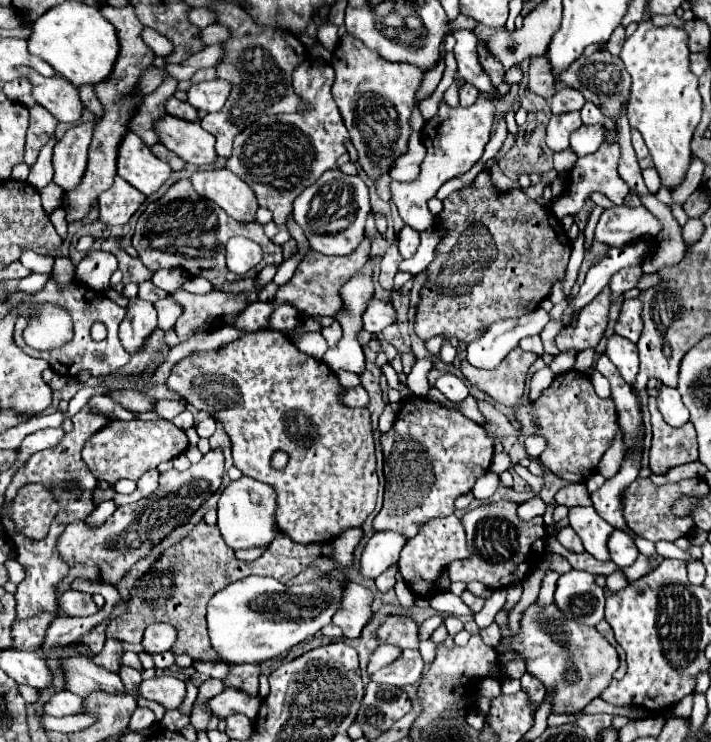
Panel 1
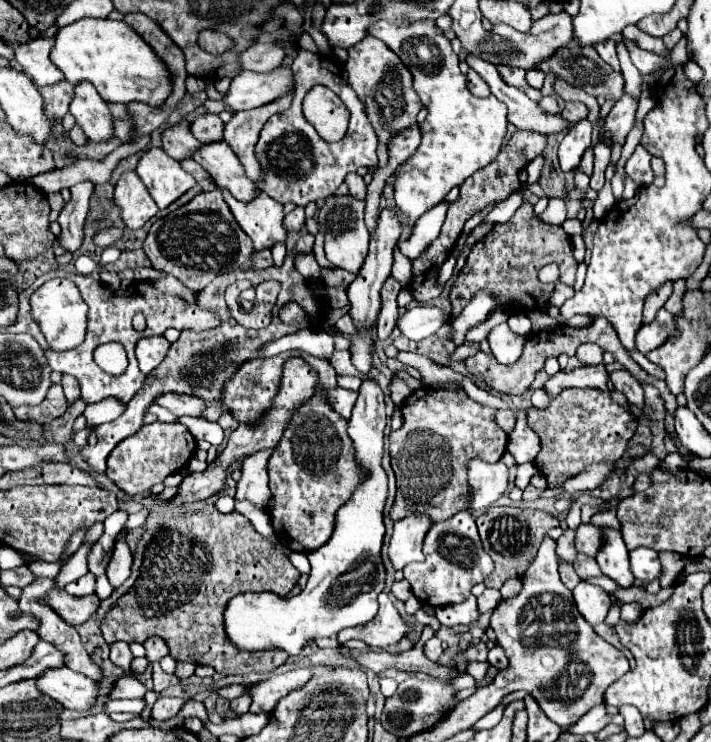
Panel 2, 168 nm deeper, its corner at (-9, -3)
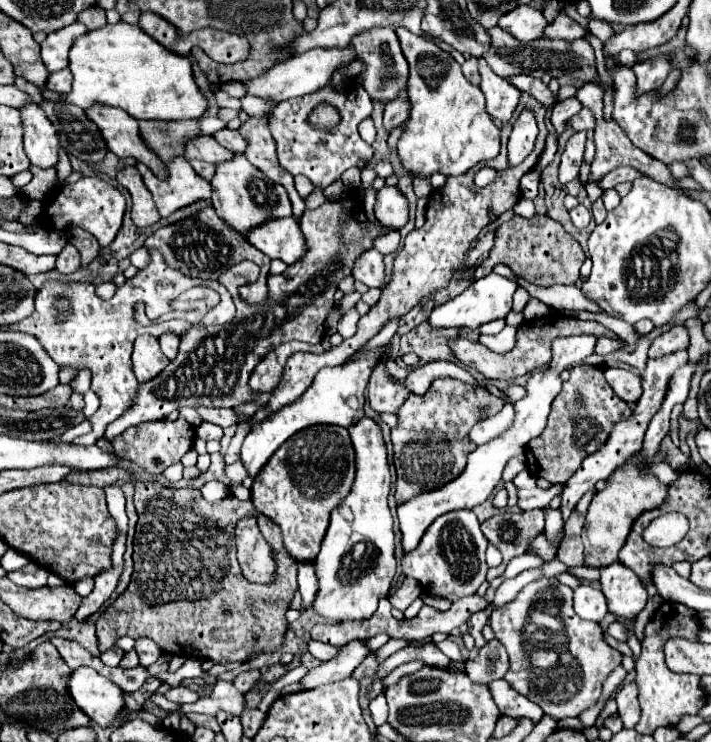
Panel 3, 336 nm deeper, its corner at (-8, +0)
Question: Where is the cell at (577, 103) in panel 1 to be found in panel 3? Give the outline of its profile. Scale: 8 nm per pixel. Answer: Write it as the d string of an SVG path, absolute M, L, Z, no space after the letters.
M567 98L567 100L561 100L553 106L553 112L551 112L551 124L555 128L555 136L559 138L563 132L565 132L565 126L569 122L569 118L573 118L579 110L581 110L581 102L577 102L577 98Z

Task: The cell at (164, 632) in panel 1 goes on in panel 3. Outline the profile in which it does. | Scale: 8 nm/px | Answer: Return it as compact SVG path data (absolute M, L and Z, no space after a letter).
M137 638L135 652L139 654L139 664L143 668L149 668L163 654L163 650L153 640L149 640L149 638Z

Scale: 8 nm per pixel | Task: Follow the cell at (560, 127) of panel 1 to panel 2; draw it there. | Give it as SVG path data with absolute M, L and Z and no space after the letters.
M588 119L578 121L576 125L572 125L558 149L558 159L560 159L560 167L562 171L572 171L578 167L582 153L590 147L592 143L592 123Z

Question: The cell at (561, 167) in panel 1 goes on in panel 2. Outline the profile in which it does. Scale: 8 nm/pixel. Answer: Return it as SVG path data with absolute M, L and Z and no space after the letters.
M588 147L586 153L582 155L582 161L580 161L580 165L576 167L576 171L582 171L582 173L590 177L590 175L592 175L592 167L594 167L594 153L592 153L592 147Z

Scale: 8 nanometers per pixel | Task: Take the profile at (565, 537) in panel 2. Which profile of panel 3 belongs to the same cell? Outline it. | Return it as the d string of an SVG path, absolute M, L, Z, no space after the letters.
M573 512L565 524L565 536L579 536L581 530L583 530L583 522L585 522L585 516L583 514L577 514Z

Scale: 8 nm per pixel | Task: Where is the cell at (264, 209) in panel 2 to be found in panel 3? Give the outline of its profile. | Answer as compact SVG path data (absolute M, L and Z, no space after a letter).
M295 218L269 220L249 232L249 242L269 258L279 258L293 266L305 256L305 236Z

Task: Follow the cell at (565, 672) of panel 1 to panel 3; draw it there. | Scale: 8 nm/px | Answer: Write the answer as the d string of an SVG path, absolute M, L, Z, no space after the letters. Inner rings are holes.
M541 578L537 582L527 584L515 600L495 608L491 612L489 624L495 632L495 638L507 648L511 668L505 676L505 680L523 696L527 696L531 702L539 704L545 714L549 714L555 720L569 718L569 716L579 716L585 708L593 706L601 694L601 684L603 680L611 674L613 668L621 664L621 654L611 648L603 640L603 632L599 624L581 620L575 610L573 610L573 590L569 586L563 586L557 582L557 578ZM545 590L555 590L553 598L559 600L561 610L561 620L567 632L567 652L571 658L561 658L559 652L551 648L525 648L523 640L523 628L529 620L529 610L535 608L539 594Z

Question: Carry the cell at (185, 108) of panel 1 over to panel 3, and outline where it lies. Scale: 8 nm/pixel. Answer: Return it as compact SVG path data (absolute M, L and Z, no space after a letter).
M219 130L217 134L213 134L213 138L221 144L221 146L225 146L227 150L231 150L231 152L235 152L235 154L243 154L245 150L247 150L247 142L245 142L245 138L241 138L241 134L239 132L235 132L235 130Z

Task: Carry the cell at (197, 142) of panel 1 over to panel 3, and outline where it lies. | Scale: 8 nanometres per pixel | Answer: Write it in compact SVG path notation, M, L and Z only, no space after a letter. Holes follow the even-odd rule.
M235 154L233 160L217 164L217 172L211 180L211 186L213 186L213 208L215 208L215 212L221 216L223 222L233 226L233 230L237 230L243 238L247 238L251 226L261 226L269 218L291 216L289 198L285 194L279 196L277 184L273 184L269 178L265 178L265 174L261 174L261 170L257 170L253 164L249 164L249 160L243 154ZM257 194L265 196L265 206L259 206L255 202Z

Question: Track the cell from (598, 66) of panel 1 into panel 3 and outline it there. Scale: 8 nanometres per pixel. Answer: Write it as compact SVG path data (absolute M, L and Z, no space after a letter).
M499 26L487 30L487 34L491 36L491 48L487 50L487 54L483 58L491 66L491 70L497 72L501 78L511 78L517 74L529 74L529 76L541 78L545 72L545 74L551 74L553 78L567 74L579 82L595 80L595 72L597 72L595 70L595 52L585 38L573 40L573 42L549 40L549 38L541 38L541 40L533 40L533 42L517 42L513 38L513 34L501 30Z

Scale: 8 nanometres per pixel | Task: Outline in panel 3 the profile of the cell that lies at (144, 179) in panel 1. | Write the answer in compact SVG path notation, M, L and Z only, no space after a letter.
M173 158L165 164L169 170L167 180L159 180L147 166L137 164L145 186L153 194L161 218L171 216L175 210L195 204L199 200L211 200L211 186L203 180L185 158Z

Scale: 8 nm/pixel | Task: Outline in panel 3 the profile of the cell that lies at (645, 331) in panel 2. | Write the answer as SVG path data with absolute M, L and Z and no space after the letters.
M675 326L669 332L661 334L657 340L653 340L649 348L649 358L661 358L665 354L677 352L677 350L687 350L689 348L689 334L687 328Z

